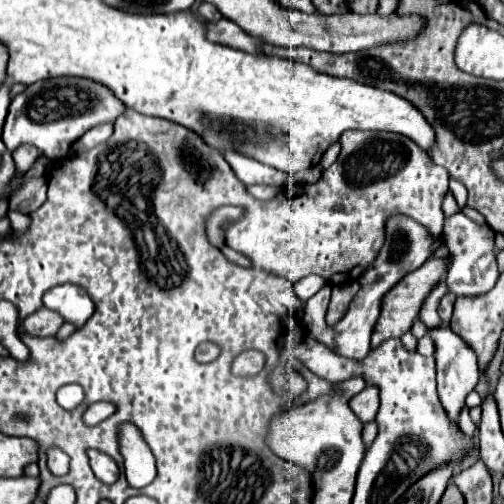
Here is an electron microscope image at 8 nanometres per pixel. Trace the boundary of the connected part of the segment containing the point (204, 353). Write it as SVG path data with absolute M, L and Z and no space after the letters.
M202 344L198 350L196 350L196 358L200 362L210 362L216 358L216 352L220 352L220 348L216 344Z

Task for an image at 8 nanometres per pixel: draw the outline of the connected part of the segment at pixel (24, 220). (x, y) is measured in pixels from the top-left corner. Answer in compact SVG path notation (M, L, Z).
M9 210L7 216L11 221L11 228L14 231L26 231L30 226L31 219L28 215L20 213L18 211Z

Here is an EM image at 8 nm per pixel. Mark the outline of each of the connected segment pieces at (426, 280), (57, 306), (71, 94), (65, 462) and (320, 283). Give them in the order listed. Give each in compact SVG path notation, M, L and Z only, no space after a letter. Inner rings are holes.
M450 256L446 258L430 258L420 270L414 270L412 274L406 274L404 280L400 280L386 296L384 296L384 302L382 302L382 314L376 322L376 330L372 334L372 348L378 348L384 340L388 338L398 338L402 336L404 332L408 332L428 296L430 290L434 290L438 286L438 282L442 282L442 278L446 276L448 272L448 264L450 264Z
M60 284L44 294L44 306L56 310L66 322L76 324L78 328L94 314L94 302L88 292L76 284Z
M52 78L52 82L30 84L22 94L14 96L2 140L8 152L14 152L22 144L32 144L46 158L60 160L64 154L68 154L72 142L76 142L86 130L104 122L114 122L122 112L124 104L116 100L110 90L104 90L104 86L96 86L96 82Z
M50 446L46 456L48 456L48 468L50 468L52 474L56 474L56 476L66 476L68 474L70 456L64 450L60 450L58 446Z
M316 274L306 276L306 278L302 278L300 282L294 284L296 294L298 294L298 298L300 298L302 302L306 302L308 298L312 298L312 296L314 296L318 290L322 290L324 286L328 286L328 282L326 282L324 278L320 278L320 276L316 276Z

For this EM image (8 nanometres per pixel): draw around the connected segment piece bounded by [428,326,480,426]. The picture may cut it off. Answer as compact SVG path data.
M448 326L442 328L434 328L428 332L432 336L432 340L436 342L436 370L438 370L438 396L440 402L448 414L448 418L458 426L458 418L462 408L466 406L466 396L476 390L478 378L480 378L480 370L476 364L476 354L468 348L468 344L454 334Z

